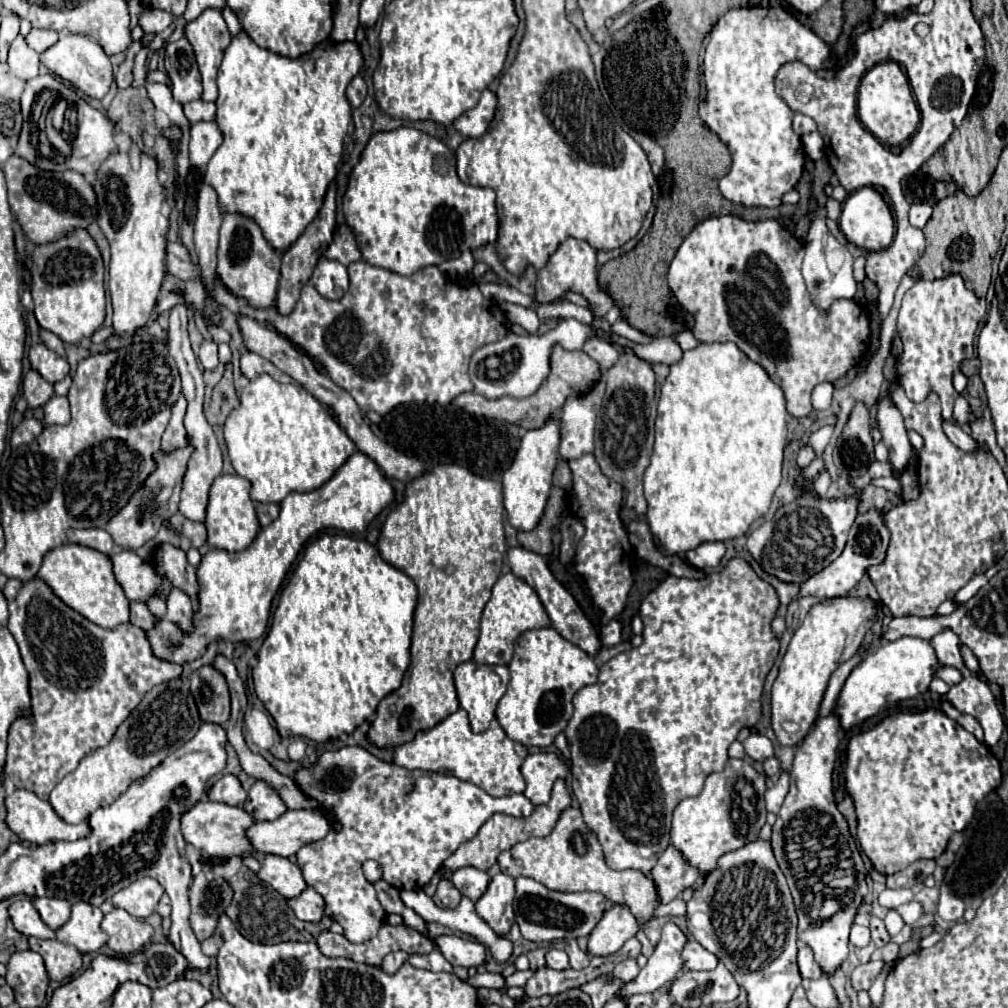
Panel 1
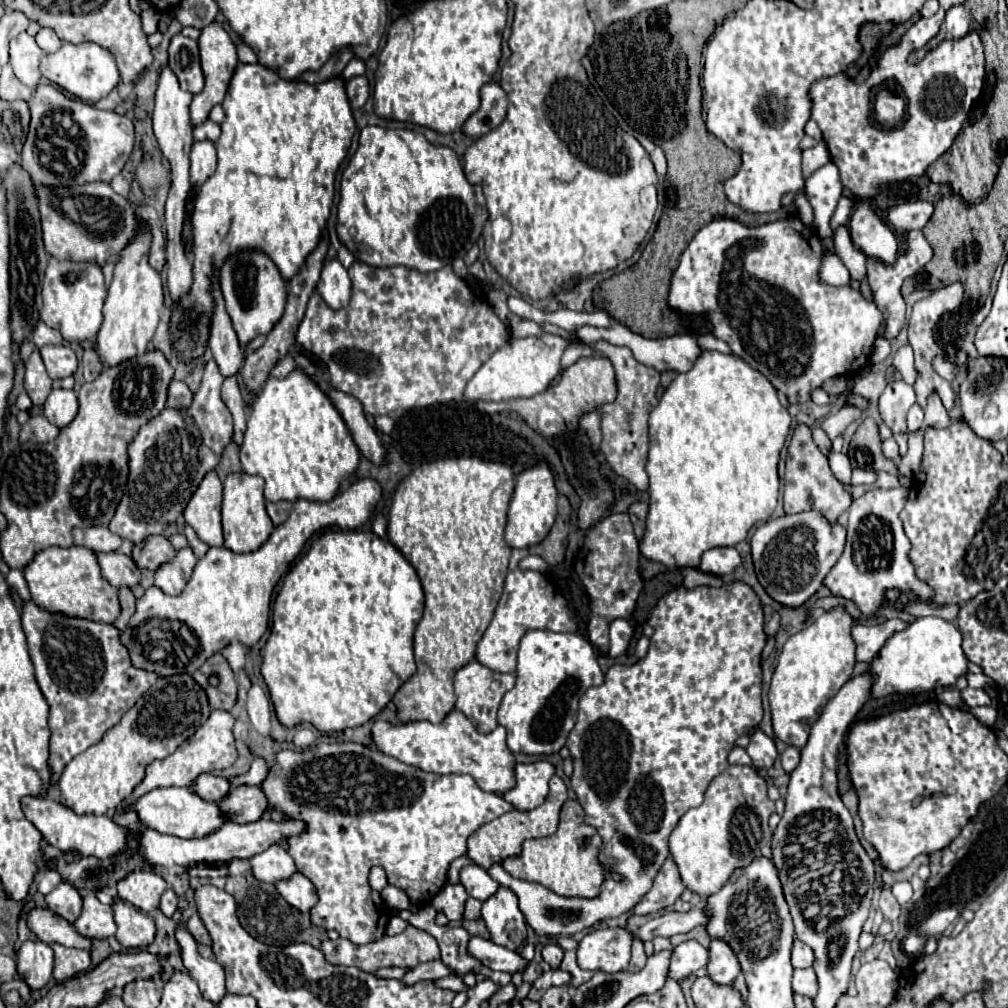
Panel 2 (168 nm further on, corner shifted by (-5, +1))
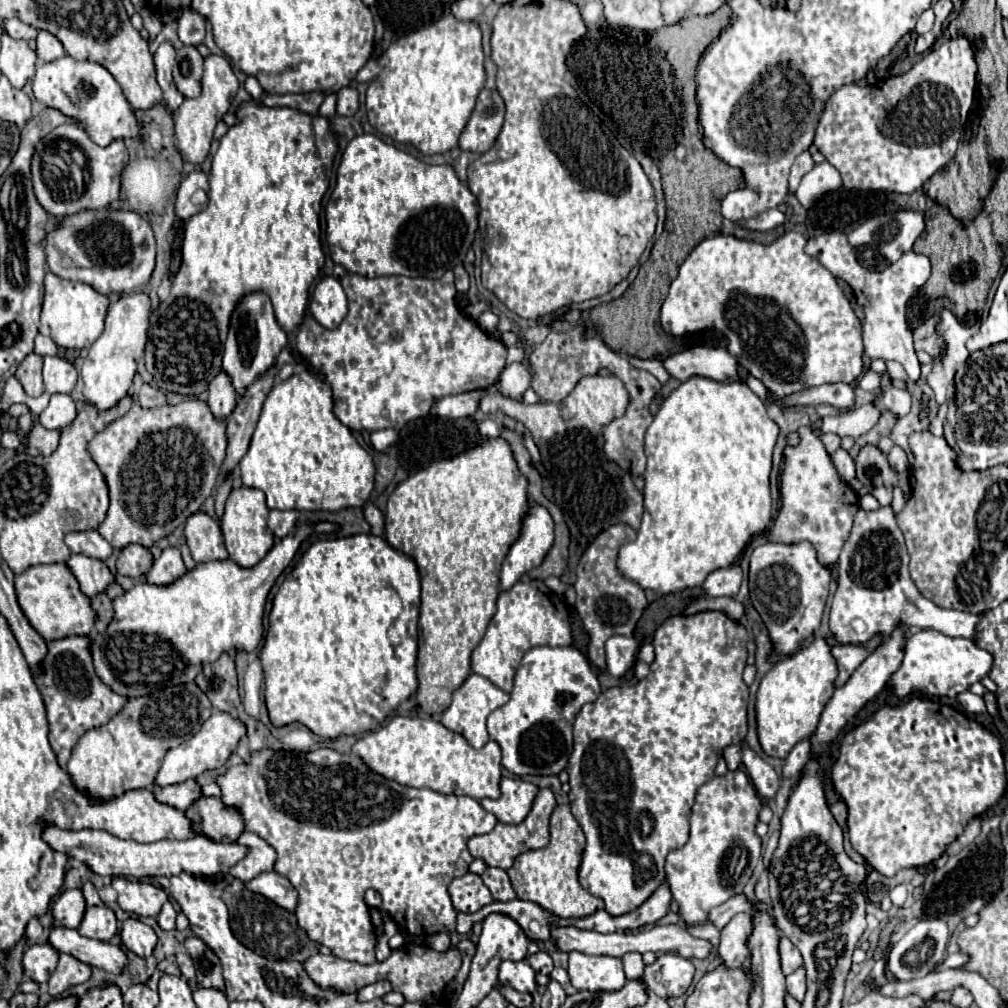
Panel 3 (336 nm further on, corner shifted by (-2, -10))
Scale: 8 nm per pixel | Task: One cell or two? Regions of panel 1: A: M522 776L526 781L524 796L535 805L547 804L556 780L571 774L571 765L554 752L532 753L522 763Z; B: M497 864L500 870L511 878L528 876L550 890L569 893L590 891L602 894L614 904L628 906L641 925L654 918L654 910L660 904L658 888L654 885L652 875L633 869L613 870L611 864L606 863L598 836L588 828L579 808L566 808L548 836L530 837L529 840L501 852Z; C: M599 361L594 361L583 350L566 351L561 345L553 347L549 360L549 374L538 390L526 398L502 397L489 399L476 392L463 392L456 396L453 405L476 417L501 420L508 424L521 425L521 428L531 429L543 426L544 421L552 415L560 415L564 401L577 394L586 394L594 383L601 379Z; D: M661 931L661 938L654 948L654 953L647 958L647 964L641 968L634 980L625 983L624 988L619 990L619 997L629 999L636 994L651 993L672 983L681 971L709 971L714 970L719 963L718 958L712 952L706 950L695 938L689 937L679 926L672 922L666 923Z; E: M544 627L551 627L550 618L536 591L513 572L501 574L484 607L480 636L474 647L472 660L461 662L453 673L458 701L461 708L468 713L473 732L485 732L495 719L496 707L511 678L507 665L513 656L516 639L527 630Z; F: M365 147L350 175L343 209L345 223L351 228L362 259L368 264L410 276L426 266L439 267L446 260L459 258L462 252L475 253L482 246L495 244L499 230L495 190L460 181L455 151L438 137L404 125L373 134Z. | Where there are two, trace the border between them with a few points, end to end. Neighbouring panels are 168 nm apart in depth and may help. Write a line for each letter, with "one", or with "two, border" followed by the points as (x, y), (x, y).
A: one
B: one
C: one
D: two, border (689, 937), (681, 950), (684, 969)
E: two, border (472, 661), (481, 664), (506, 665)
F: one

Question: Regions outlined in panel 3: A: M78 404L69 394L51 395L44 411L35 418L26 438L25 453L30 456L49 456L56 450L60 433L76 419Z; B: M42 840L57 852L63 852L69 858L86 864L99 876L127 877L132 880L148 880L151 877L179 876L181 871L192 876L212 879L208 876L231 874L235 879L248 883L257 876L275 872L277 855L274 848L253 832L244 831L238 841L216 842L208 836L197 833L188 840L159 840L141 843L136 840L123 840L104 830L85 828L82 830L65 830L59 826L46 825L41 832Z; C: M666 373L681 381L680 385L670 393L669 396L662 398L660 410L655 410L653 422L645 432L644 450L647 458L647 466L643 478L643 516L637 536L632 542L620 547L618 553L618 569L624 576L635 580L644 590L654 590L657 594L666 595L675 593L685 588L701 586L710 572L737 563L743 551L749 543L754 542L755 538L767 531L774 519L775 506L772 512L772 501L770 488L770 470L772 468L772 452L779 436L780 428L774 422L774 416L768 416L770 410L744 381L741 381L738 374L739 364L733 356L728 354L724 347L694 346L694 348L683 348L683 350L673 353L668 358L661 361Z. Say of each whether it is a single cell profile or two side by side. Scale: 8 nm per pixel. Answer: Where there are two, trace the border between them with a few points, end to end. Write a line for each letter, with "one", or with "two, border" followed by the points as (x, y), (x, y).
A: two, border (36, 419), (47, 429), (56, 430), (59, 433)
B: two, border (236, 841), (243, 844), (248, 850), (243, 858), (228, 871), (229, 873)
C: two, border (740, 381), (737, 379), (717, 380), (703, 375), (691, 375), (681, 382)

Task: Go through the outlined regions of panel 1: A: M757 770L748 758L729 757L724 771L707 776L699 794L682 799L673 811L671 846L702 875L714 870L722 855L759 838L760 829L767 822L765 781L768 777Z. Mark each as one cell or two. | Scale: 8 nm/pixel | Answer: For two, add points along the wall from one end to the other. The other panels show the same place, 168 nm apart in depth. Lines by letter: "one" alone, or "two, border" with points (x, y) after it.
A: one

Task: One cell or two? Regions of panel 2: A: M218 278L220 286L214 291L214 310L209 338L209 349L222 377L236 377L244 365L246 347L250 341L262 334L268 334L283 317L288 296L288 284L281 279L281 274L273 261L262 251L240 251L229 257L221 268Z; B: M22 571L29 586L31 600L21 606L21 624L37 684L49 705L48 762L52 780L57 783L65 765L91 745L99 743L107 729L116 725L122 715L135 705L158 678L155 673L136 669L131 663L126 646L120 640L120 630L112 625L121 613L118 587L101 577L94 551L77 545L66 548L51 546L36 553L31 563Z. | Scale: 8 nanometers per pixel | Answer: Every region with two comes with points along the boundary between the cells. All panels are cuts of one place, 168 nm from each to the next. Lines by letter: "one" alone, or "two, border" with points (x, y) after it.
A: two, border (219, 287), (232, 329), (238, 344), (244, 350)
B: two, border (31, 600), (49, 612), (60, 612), (69, 616), (88, 618), (111, 624)

